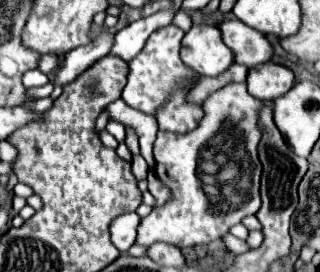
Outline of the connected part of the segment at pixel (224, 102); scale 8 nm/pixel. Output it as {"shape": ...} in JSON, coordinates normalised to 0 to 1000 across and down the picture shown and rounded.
{"shape":[[[713,309],[638,375],[638,434],[613,478],[588,493],[544,485],[494,485],[481,522],[481,588],[488,588],[488,647],[513,684],[538,699],[538,721],[519,750],[481,765],[456,801],[444,801],[431,831],[425,897],[469,912],[488,890],[519,890],[550,912],[588,912],[619,897],[656,897],[663,882],[694,875],[731,824],[756,816],[756,801],[800,787],[813,765],[813,588],[800,537],[813,522],[806,478],[806,404],[819,375],[769,338],[769,309]]]}

